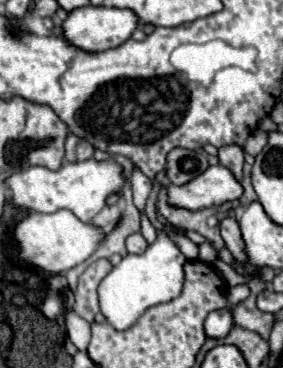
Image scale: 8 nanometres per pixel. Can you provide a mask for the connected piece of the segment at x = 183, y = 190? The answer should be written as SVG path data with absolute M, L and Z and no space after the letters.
M216 164L182 186L168 184L166 192L170 206L198 212L210 206L218 208L228 200L238 200L242 196L242 186L228 168Z

